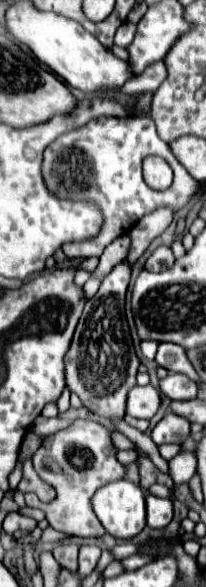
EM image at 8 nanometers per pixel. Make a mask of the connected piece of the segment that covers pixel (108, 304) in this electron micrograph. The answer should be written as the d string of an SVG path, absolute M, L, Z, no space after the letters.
M122 260L112 268L96 296L86 302L72 344L64 356L66 388L78 394L78 398L90 412L108 420L124 418L126 396L128 390L136 386L136 374L140 366L124 314L124 298L130 284L130 274L132 266L128 264L128 260Z

